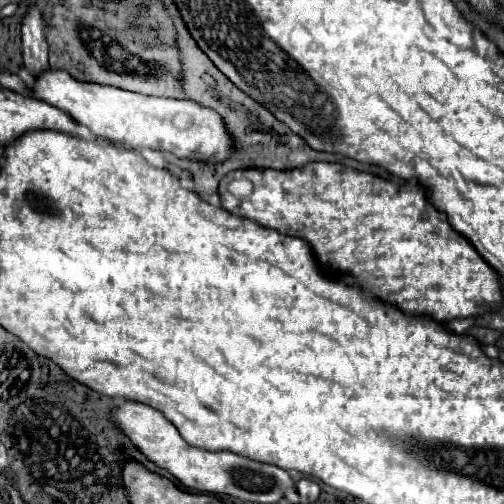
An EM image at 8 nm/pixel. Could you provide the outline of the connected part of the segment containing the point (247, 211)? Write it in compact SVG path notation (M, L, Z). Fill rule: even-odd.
M314 162L286 172L270 168L246 168L230 172L220 180L218 196L222 208L230 214L246 216L264 228L306 240L318 266L328 276L338 276L348 286L356 286L362 292L366 290L380 302L396 306L408 316L430 316L436 322L446 322L452 318L482 316L502 306L498 274L484 258L480 258L480 254L464 236L458 236L458 232L452 230L446 214L438 212L428 202L424 188L416 182L394 184L342 164Z

